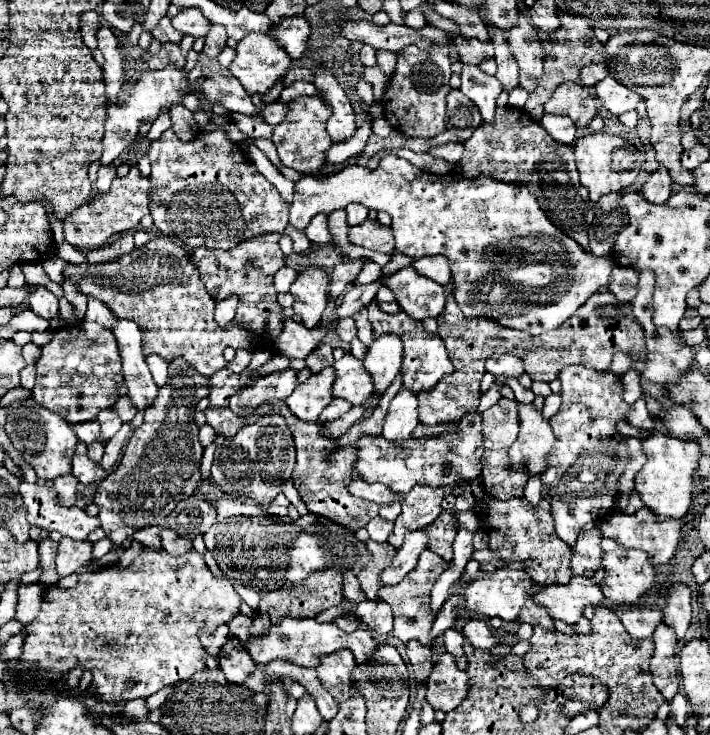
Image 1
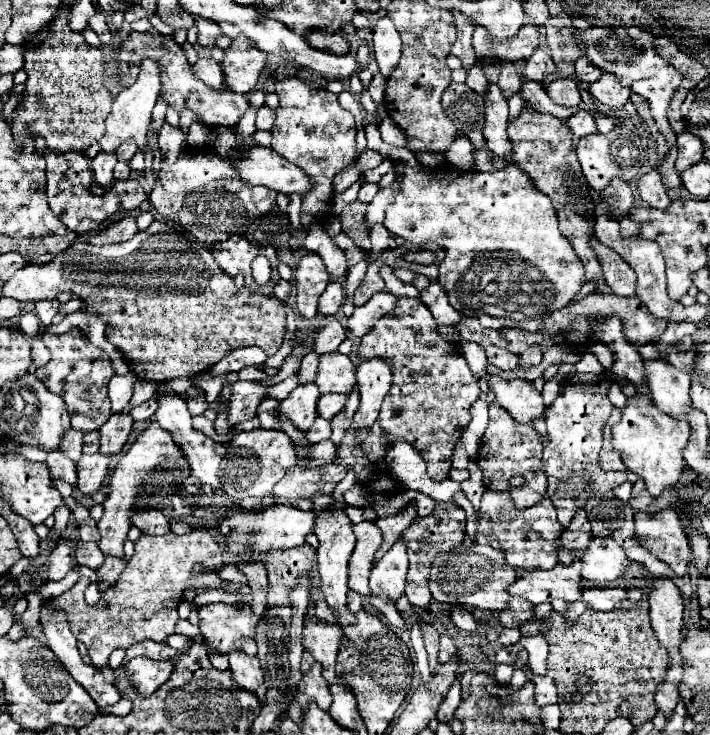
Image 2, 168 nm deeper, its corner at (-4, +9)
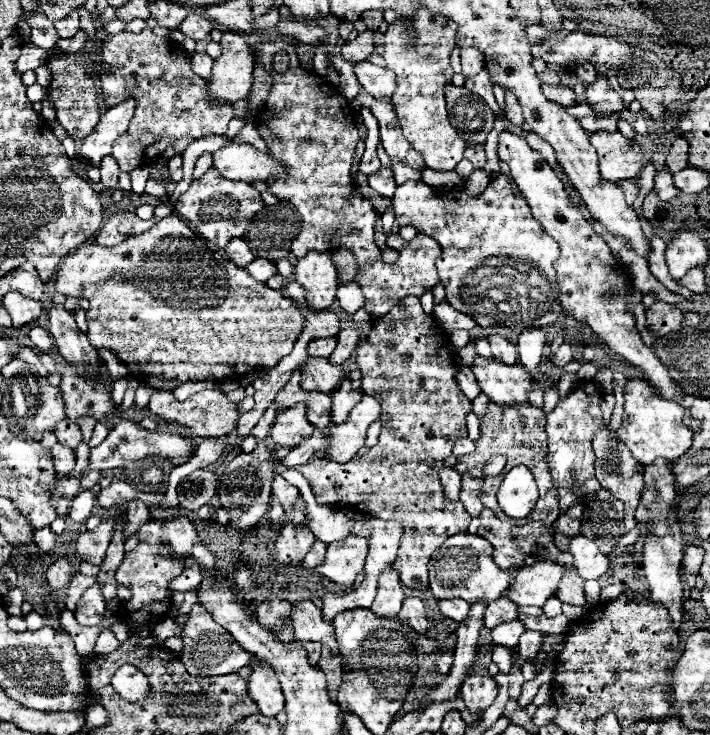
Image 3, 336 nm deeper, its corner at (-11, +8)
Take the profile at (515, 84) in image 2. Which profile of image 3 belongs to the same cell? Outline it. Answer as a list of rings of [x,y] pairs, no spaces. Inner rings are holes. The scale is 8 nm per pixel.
[[[506,90],[506,108],[504,108],[504,112],[506,112],[506,116],[508,116],[516,126],[520,126],[520,124],[524,122],[520,102],[518,102],[516,96],[512,94],[512,90]]]

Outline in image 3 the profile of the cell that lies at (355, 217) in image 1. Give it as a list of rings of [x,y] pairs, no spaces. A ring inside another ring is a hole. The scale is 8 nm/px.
[[[380,168],[376,174],[372,174],[368,178],[368,184],[372,190],[376,190],[380,196],[386,196],[386,198],[392,198],[394,196],[394,190],[396,190],[396,184],[394,184],[394,174],[390,168]]]

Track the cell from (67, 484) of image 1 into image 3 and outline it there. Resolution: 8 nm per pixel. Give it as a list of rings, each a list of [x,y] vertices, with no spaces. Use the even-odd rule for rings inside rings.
[[[56,444],[52,448],[52,458],[54,458],[56,472],[64,474],[64,476],[68,476],[76,466],[76,454],[70,448],[64,448],[62,444]]]

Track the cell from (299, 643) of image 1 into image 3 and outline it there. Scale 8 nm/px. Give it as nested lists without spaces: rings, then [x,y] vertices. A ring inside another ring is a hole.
[[[194,604],[190,610],[190,620],[184,624],[184,632],[182,632],[182,642],[184,642],[184,652],[180,654],[180,660],[184,662],[186,670],[194,676],[232,674],[238,672],[242,666],[250,664],[254,658],[250,656],[250,652],[240,648],[234,636],[230,636],[230,632],[224,630],[200,604]]]

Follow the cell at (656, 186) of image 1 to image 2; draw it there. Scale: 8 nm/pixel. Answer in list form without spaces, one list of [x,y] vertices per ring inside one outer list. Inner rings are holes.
[[[649,171],[647,175],[643,175],[639,179],[639,195],[641,199],[655,209],[665,211],[669,207],[669,197],[667,197],[667,189],[663,187],[661,175],[657,171]]]

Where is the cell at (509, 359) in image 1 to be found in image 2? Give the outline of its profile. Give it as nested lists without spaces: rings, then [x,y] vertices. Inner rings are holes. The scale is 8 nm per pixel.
[[[491,345],[491,347],[485,349],[485,353],[487,353],[489,363],[493,363],[493,365],[497,365],[501,369],[515,369],[519,365],[519,357],[513,355],[513,353],[509,353],[507,349]]]

